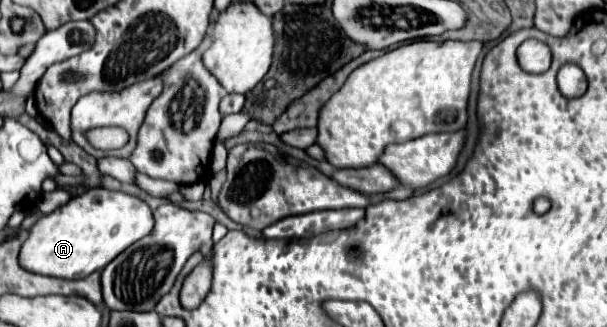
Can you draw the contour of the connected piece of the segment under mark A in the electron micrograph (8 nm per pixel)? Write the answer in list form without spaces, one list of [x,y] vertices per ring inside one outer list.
[[[105,187],[87,189],[51,215],[43,215],[23,243],[19,263],[23,269],[59,279],[83,279],[109,265],[129,245],[151,233],[155,225],[151,207],[129,193]]]

